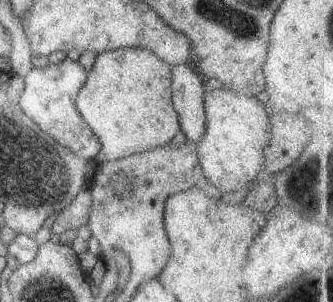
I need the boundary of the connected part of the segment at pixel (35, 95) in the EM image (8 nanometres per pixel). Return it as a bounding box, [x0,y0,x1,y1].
[19,58,99,160]

